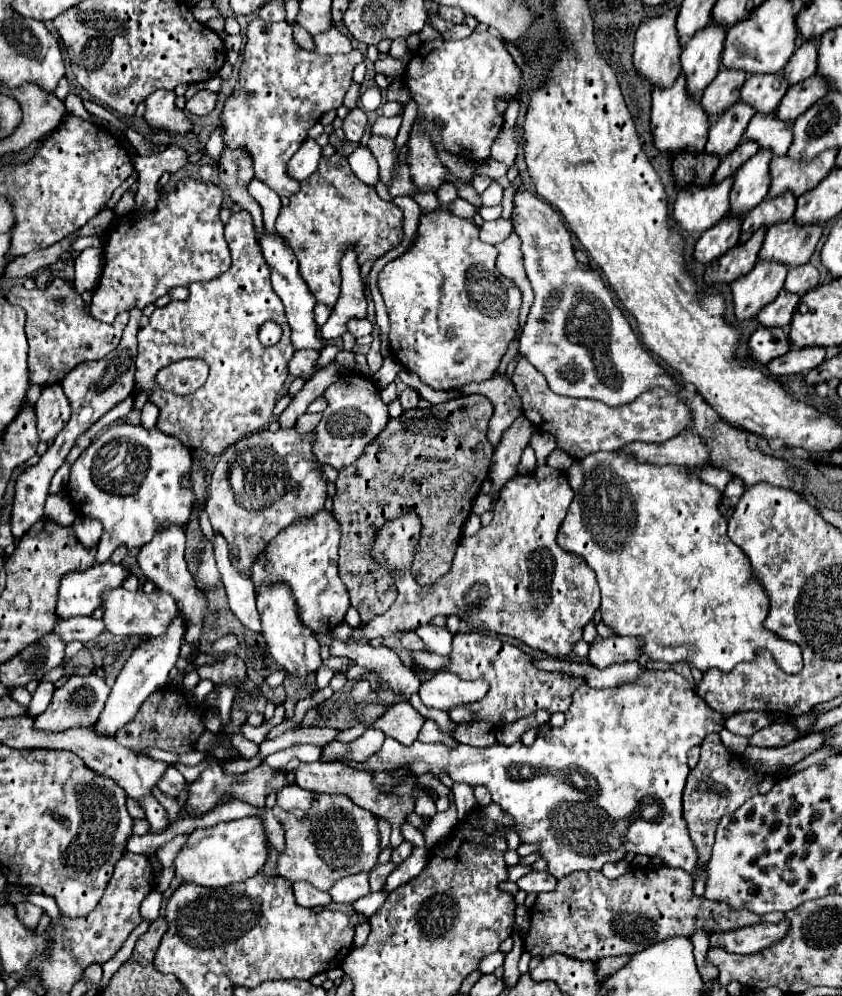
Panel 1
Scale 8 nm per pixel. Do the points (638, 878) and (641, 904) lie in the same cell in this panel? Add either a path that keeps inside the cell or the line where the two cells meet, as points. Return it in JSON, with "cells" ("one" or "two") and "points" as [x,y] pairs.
{"cells":"one","points":[[638,891]]}

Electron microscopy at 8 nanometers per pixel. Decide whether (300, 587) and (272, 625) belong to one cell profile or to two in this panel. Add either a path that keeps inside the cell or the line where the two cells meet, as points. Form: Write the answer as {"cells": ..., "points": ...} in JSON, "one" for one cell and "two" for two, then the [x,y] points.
{"cells":"two","points":[[266,588],[273,587],[274,584],[284,584],[295,600],[296,616],[299,616],[300,624],[306,626]]}

